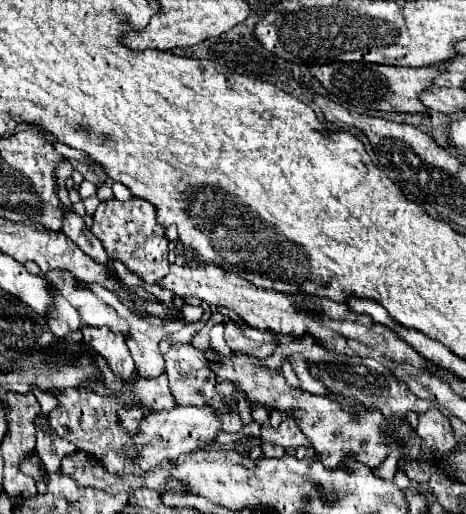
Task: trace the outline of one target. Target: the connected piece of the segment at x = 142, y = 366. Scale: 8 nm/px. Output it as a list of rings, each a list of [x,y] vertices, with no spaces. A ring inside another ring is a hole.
[[[90,285],[92,293],[100,297],[106,305],[112,305],[112,309],[118,311],[118,317],[124,319],[130,325],[130,337],[126,339],[126,345],[132,353],[132,359],[136,363],[140,377],[158,377],[164,371],[164,357],[158,349],[158,343],[162,341],[162,329],[156,329],[144,315],[130,311],[126,305],[122,305],[120,299],[114,297],[112,291],[104,289],[102,285]]]

